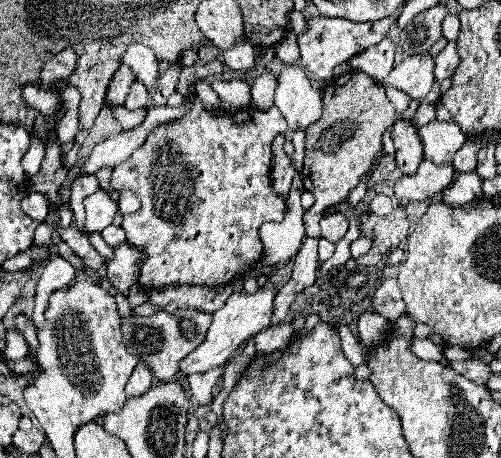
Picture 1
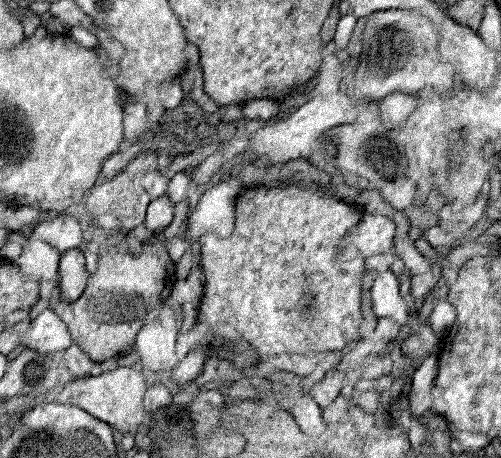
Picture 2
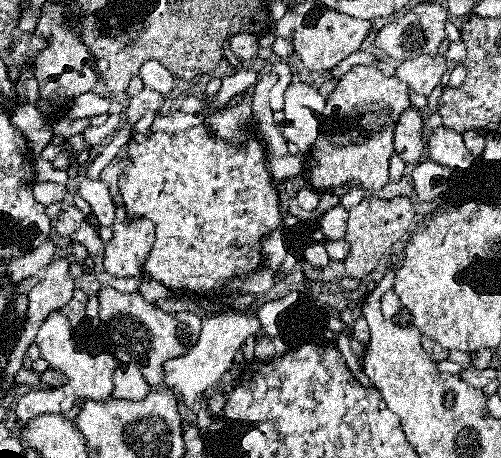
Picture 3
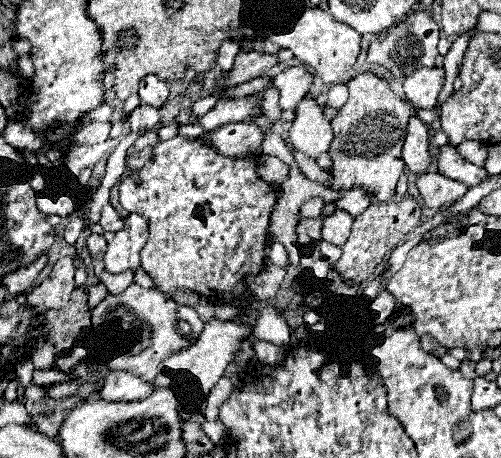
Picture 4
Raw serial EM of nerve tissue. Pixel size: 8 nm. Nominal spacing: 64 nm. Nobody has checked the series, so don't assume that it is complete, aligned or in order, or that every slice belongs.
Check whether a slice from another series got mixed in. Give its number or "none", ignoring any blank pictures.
none

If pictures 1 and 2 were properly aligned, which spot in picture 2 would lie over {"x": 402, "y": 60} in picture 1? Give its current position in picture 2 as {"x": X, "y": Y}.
{"x": 55, "y": 354}

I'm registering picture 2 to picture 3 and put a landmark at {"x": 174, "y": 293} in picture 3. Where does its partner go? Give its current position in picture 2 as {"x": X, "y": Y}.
{"x": 332, "y": 186}

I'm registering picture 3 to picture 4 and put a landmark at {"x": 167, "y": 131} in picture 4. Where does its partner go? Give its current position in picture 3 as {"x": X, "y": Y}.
{"x": 179, "y": 122}

